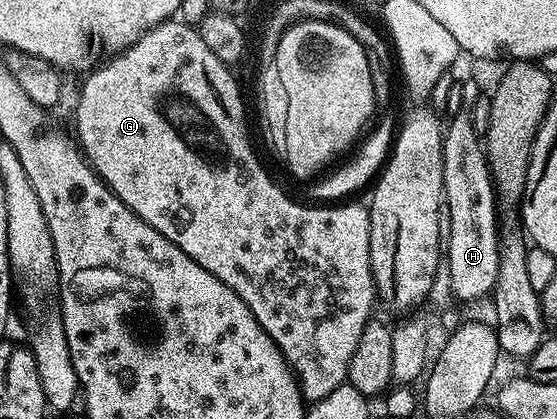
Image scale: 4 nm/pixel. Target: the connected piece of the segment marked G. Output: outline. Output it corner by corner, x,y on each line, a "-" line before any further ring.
180,19
162,21
153,29
146,30
132,45
110,56
108,60
98,64
94,69
97,70
82,83
81,94
77,97
75,137
85,160
92,165
98,177
143,223
159,231
159,235
171,239
171,243
175,243
179,251
195,259
199,267
211,271
215,279
231,287
231,291
235,291
235,295
243,299
243,303
249,308
251,315
259,323
259,327
263,327
263,331
275,342
277,349
285,357
285,362
292,370
301,388
302,398
306,402
321,401
324,397
331,395
340,385
346,384
351,355
355,355
359,339
371,320
369,312
373,309
373,300
376,302
379,297
371,271
371,255
369,254
371,227
369,226
368,208
364,204
333,203
328,206
330,209
312,209
309,205
300,205
299,202
292,201
269,178
269,173
261,166
261,161
257,158
252,143
249,142
249,133
245,130
245,105
241,102
241,89
237,86
236,79
233,78
234,70
224,65
215,55
215,51
211,51
211,47
203,43
200,32
194,26
184,25

